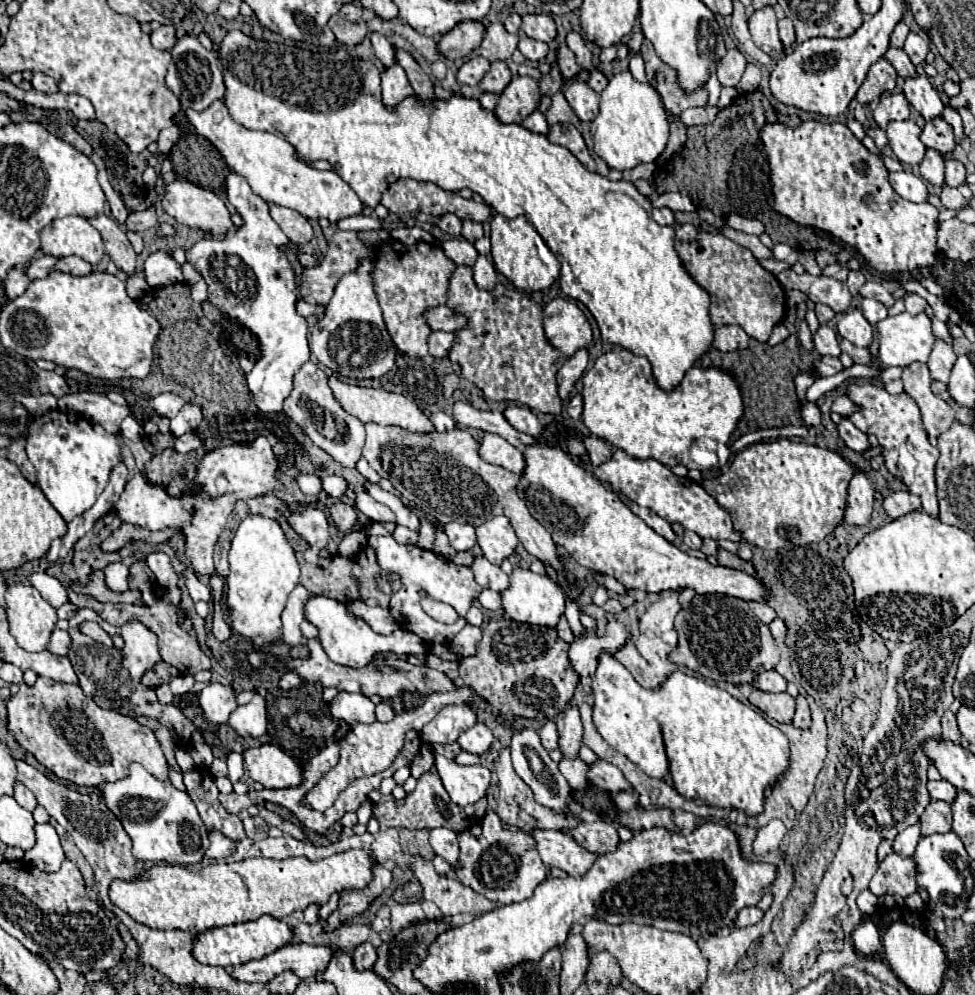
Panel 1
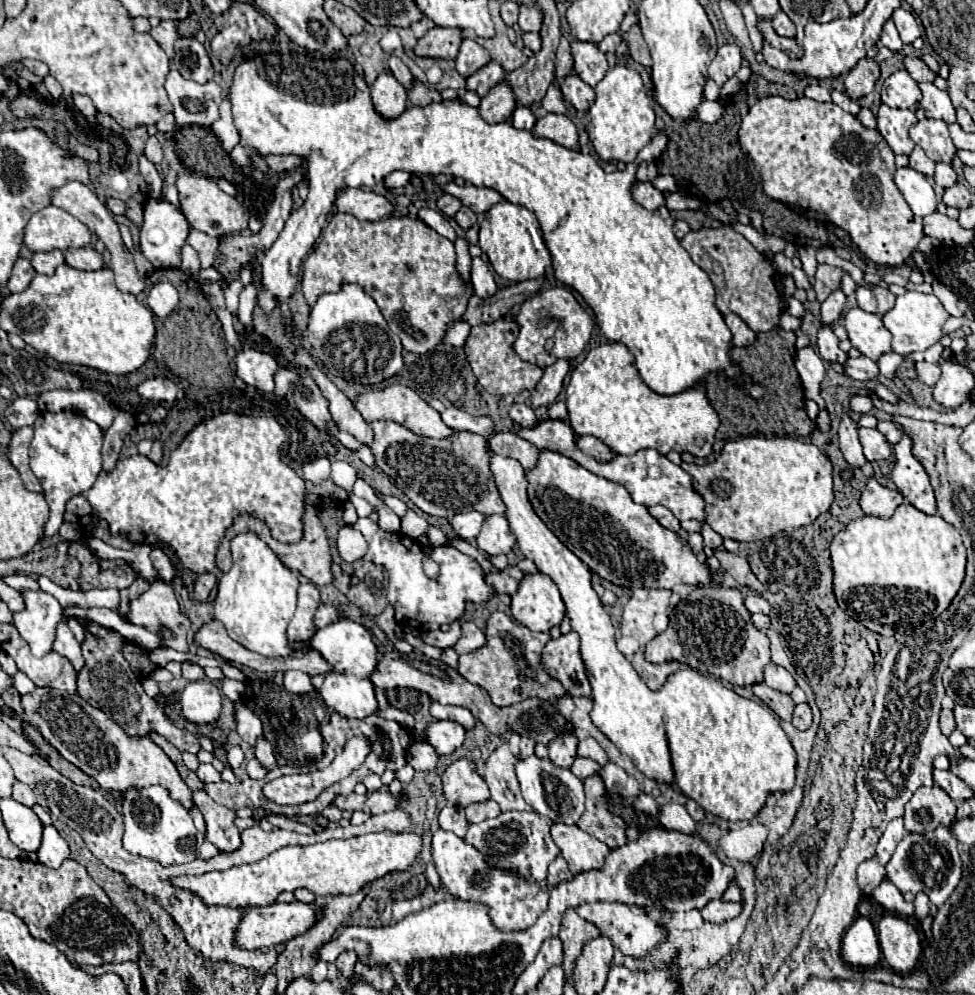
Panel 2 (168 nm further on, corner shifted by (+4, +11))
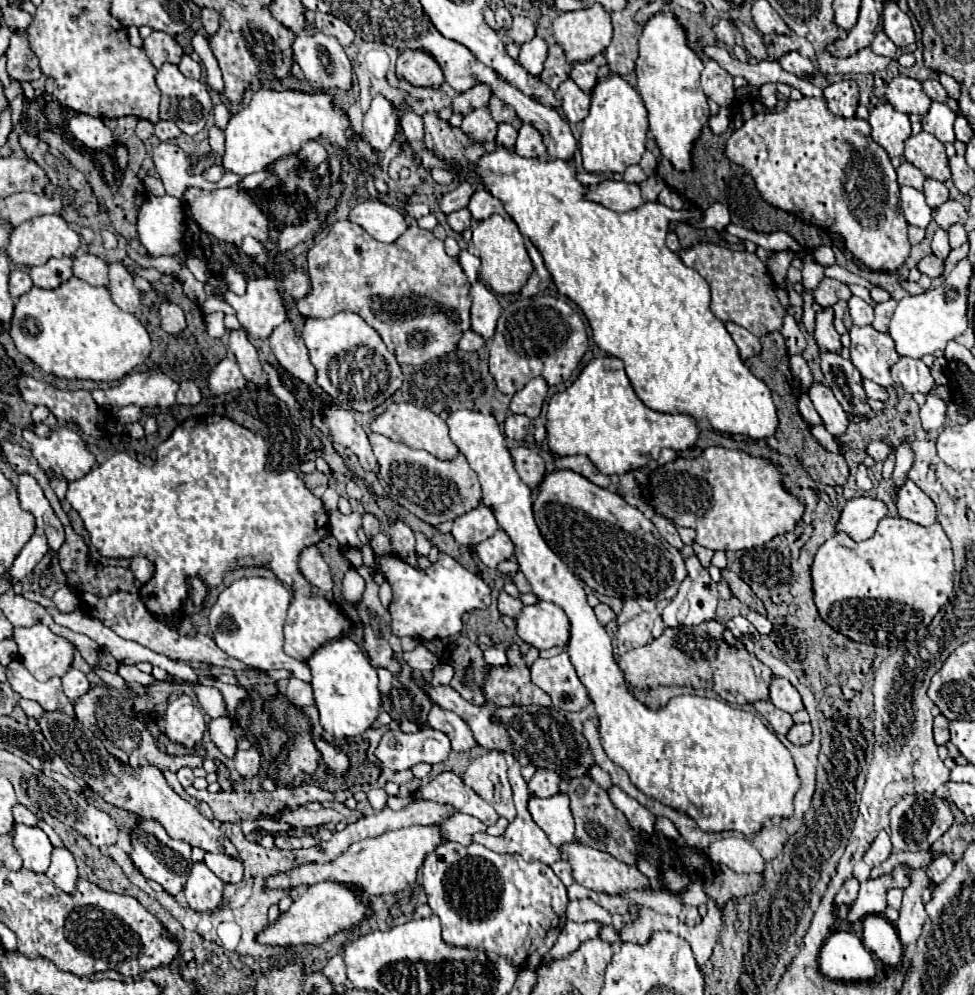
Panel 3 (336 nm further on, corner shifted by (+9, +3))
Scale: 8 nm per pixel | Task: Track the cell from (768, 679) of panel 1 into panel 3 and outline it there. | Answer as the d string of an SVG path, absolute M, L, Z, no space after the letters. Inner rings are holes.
M778 676L770 680L770 702L788 714L794 714L802 708L798 690L786 678L778 678Z

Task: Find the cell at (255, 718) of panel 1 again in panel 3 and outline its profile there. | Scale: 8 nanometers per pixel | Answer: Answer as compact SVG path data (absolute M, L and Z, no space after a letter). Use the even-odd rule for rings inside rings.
M256 746L248 748L248 750L238 750L236 758L234 758L236 770L242 778L252 778L258 774L260 768L260 752Z

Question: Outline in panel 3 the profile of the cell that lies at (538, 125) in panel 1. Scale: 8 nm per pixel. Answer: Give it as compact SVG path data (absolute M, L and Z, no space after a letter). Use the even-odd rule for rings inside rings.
M500 124L498 126L498 136L496 136L496 142L500 142L502 146L508 146L508 148L512 148L514 144L516 144L516 134L518 134L518 130L512 126L512 124Z

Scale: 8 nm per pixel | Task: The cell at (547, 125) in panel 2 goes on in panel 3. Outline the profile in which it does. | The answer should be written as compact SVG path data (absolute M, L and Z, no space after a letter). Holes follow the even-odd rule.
M522 124L522 128L518 130L516 152L526 158L546 158L548 156L544 138L532 124Z

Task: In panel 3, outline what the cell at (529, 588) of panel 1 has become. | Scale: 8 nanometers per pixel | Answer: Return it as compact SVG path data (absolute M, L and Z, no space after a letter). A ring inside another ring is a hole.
M538 600L522 608L516 618L516 632L526 644L540 650L564 646L568 642L568 616L554 602Z

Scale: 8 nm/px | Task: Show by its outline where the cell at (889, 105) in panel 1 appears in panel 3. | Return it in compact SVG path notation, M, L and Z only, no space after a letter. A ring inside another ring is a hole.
M898 76L888 84L886 100L902 114L924 116L930 106L930 98L924 94L920 82L908 76Z

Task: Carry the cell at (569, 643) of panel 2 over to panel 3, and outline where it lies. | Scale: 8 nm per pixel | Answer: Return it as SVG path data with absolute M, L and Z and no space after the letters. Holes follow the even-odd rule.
M566 652L554 658L538 658L532 664L532 682L550 694L554 708L578 712L590 704L588 692L578 680Z

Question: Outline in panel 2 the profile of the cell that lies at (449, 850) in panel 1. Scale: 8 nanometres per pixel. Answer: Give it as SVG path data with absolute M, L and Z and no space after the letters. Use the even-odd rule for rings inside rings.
M437 830L433 834L433 862L441 878L441 886L451 896L463 900L463 902L475 902L485 904L489 908L489 918L493 926L501 932L513 932L513 930L527 930L533 926L533 922L547 910L549 894L555 884L549 882L533 882L529 876L525 878L517 870L501 870L497 866L489 866L485 858L481 858L481 852L463 842L453 832Z

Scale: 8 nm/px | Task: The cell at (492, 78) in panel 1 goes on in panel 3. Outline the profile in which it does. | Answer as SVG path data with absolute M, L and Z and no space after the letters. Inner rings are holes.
M476 84L452 100L452 110L460 114L468 114L480 106L488 106L490 96L492 96L492 88L488 84Z

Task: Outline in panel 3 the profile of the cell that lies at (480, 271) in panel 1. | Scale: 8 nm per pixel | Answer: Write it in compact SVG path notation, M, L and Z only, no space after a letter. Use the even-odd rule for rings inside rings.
M476 280L470 288L472 294L472 330L482 338L490 338L496 332L496 320L500 316L500 304L480 280Z

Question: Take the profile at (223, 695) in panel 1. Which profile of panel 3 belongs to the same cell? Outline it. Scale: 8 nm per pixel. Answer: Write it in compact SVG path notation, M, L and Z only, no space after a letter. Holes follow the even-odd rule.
M186 694L170 702L164 720L166 720L166 728L164 728L166 736L172 742L184 744L186 748L196 746L206 732L206 722L200 706Z

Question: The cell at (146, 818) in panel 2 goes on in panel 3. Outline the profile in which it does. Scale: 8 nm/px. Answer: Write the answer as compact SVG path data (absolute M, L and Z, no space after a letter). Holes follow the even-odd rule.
M140 818L136 822L136 828L132 828L132 852L130 858L134 864L142 870L144 876L158 882L166 892L180 894L184 888L184 882L188 880L188 874L192 870L192 848L184 840L174 840L168 836L168 832L162 828L162 824L154 818Z

